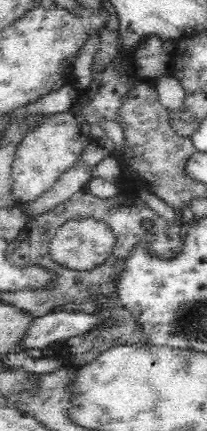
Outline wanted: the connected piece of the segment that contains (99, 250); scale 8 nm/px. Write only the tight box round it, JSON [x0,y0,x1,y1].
[49,216,115,271]

